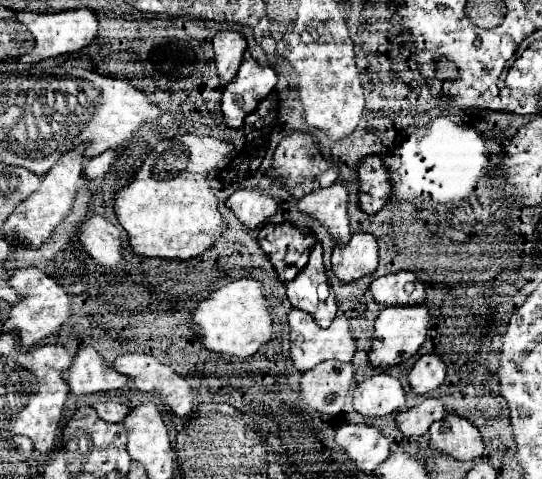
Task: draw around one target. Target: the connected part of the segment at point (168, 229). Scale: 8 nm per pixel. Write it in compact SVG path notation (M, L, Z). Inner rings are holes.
M179 135L171 141L155 143L151 155L143 155L141 165L133 165L135 179L115 195L115 213L129 235L137 255L189 259L197 257L225 233L227 219L219 211L215 191L207 183L209 171L223 161L233 145L215 137Z

